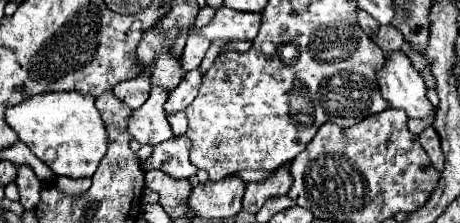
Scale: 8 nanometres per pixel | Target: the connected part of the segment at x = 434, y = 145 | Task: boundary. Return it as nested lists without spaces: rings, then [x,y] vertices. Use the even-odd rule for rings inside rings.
[[[428,126],[426,130],[422,130],[422,132],[418,134],[418,142],[420,142],[422,148],[426,150],[426,154],[430,156],[434,168],[436,168],[438,172],[442,172],[442,168],[444,168],[444,154],[442,154],[442,150],[440,150],[440,140],[438,140],[438,134],[434,132],[434,128]]]

